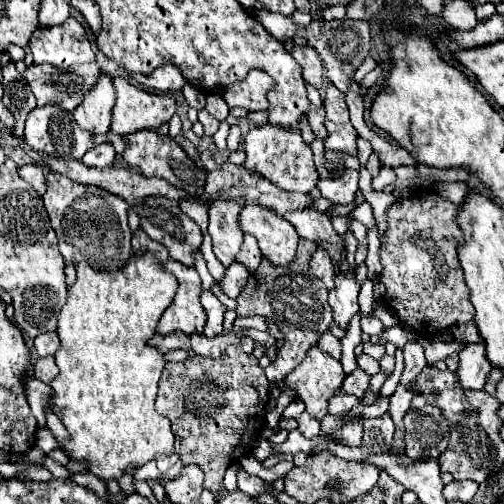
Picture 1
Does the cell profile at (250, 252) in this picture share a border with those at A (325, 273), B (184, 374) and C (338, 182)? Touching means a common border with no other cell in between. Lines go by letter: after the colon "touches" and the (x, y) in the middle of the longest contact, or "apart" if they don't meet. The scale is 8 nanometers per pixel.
A: apart
B: apart
C: apart

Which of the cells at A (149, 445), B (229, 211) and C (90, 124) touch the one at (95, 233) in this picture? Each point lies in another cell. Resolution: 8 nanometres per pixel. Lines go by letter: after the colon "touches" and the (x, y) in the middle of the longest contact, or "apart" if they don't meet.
A: touches (104, 270)
B: apart
C: apart

